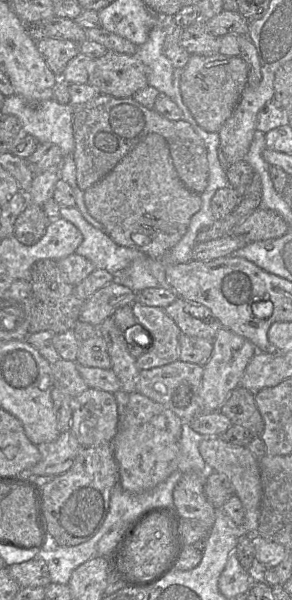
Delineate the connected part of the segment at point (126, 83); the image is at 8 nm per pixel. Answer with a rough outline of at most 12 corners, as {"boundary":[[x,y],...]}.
{"boundary":[[108,51],[89,82],[99,94],[132,98],[148,86],[134,55]]}

